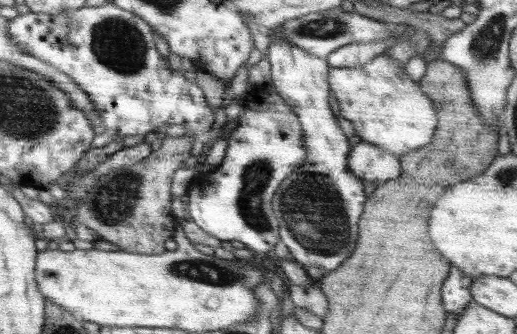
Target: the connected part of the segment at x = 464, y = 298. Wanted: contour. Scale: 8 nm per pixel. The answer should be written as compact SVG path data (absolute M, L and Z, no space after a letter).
M453 268L443 284L443 306L445 313L457 313L472 302L471 278Z

